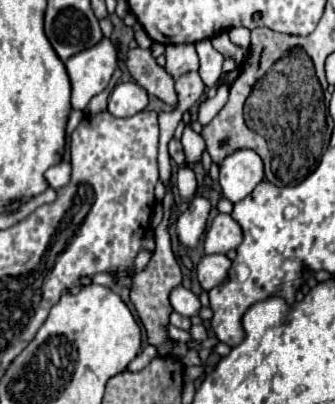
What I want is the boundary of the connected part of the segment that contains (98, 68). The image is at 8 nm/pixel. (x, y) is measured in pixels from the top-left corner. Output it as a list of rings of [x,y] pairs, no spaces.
[[[103,37],[97,45],[69,57],[65,67],[71,79],[71,105],[83,111],[89,99],[107,87],[117,67],[117,51],[111,39]]]

